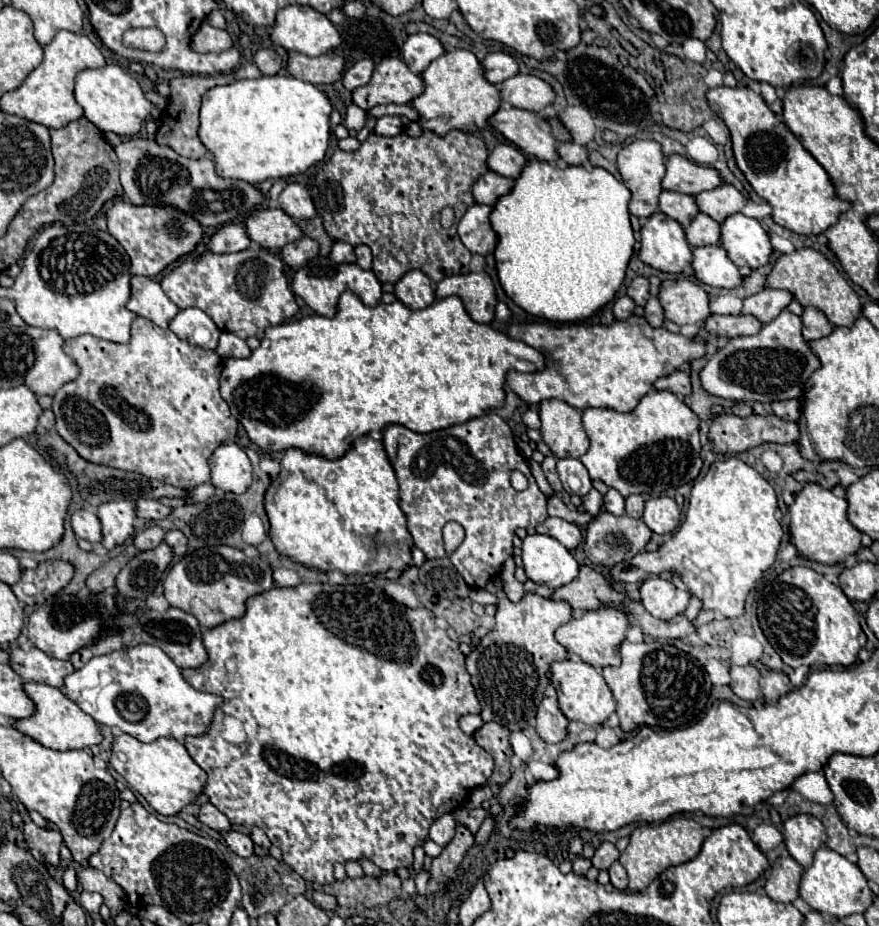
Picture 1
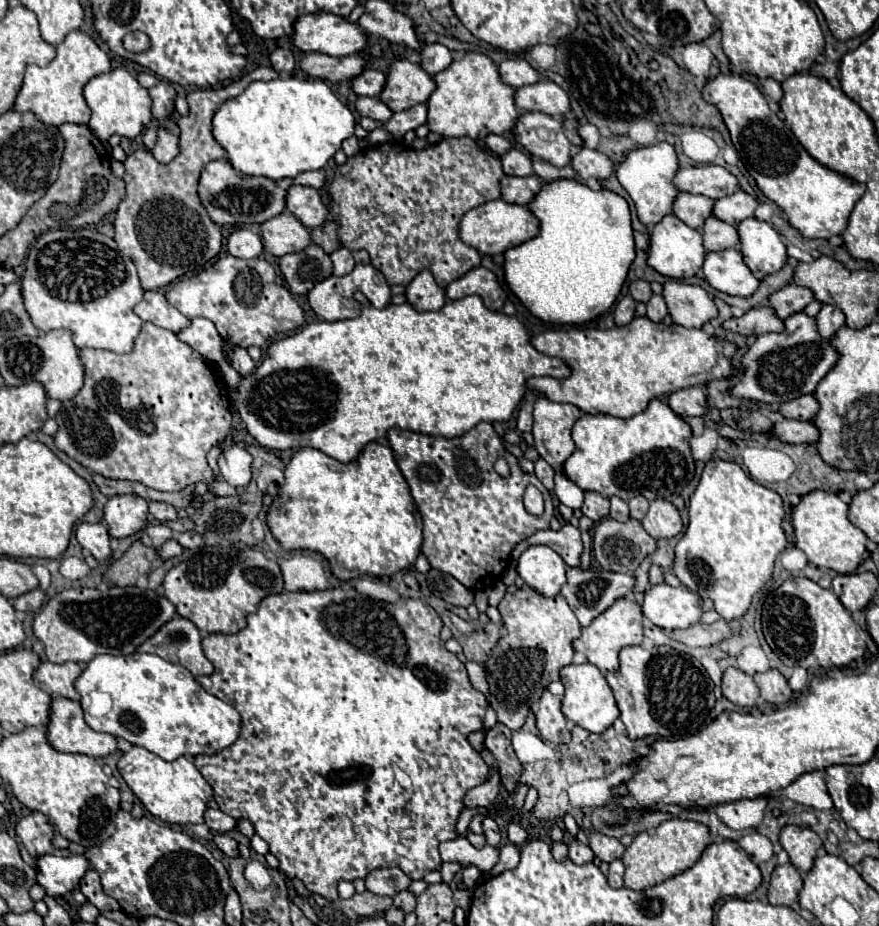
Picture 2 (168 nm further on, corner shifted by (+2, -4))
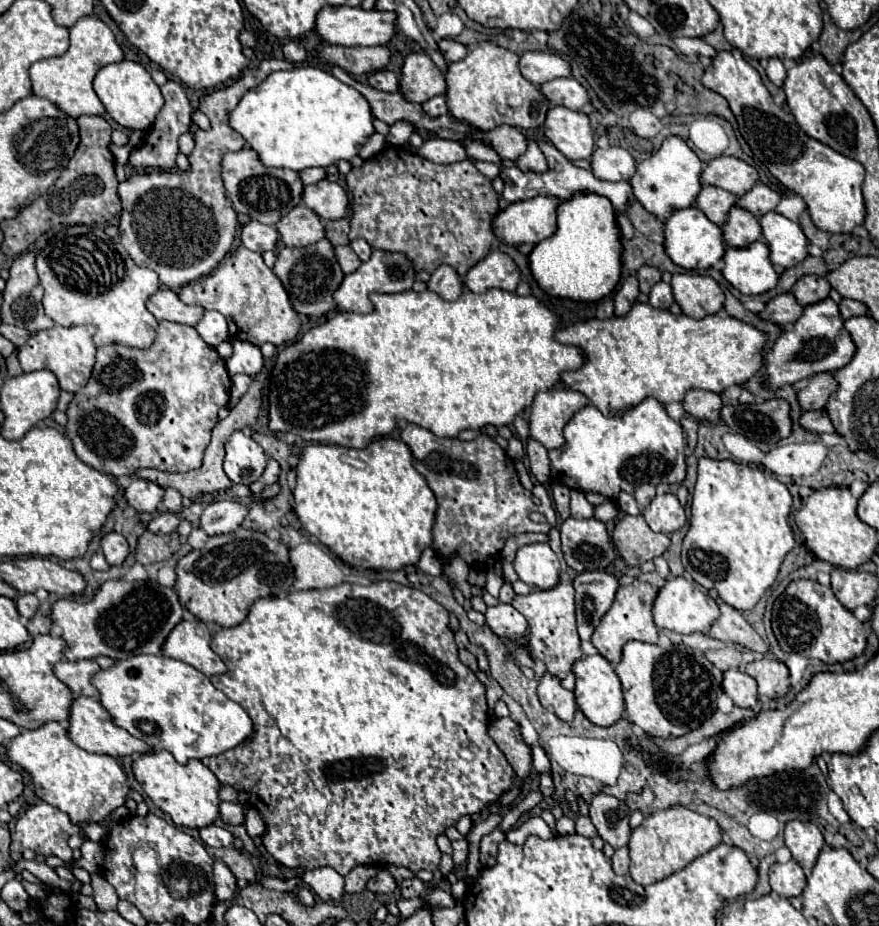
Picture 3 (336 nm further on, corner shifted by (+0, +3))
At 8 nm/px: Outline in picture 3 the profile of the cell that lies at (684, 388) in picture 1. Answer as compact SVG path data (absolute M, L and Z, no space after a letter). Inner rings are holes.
M693 389L685 393L683 399L683 407L689 415L693 415L695 419L705 419L705 421L719 421L719 411L721 411L721 397L713 391L705 391L705 389Z

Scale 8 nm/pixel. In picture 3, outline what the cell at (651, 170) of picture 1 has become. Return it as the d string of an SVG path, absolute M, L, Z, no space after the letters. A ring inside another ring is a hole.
M667 137L649 159L637 163L637 171L629 179L629 185L633 187L633 195L645 207L645 211L657 215L659 219L667 219L673 211L691 207L695 203L695 197L701 189L699 173L701 161L687 147L687 143L681 137Z

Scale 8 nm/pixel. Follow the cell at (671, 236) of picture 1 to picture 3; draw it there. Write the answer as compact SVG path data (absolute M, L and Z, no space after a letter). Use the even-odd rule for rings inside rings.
M697 207L679 209L665 221L665 253L675 265L683 269L703 271L717 263L725 253L721 229L715 223L711 223Z

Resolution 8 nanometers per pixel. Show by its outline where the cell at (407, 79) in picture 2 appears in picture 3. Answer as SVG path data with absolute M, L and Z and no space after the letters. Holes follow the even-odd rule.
M409 53L401 67L399 93L413 103L425 103L427 99L445 93L445 77L429 59L427 53Z

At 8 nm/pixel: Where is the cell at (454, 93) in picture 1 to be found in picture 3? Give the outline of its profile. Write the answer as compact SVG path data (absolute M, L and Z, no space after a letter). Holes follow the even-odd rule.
M481 41L465 59L449 63L445 71L447 81L447 107L457 121L465 121L481 131L495 129L497 125L511 125L517 129L541 127L551 103L541 95L539 87L529 83L519 71L519 55L495 43Z

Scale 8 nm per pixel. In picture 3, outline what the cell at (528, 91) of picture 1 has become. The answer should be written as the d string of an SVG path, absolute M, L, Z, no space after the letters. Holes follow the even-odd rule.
M573 77L553 79L549 83L539 85L539 89L549 99L551 105L563 105L563 107L567 107L571 111L581 109L589 101L585 87Z

